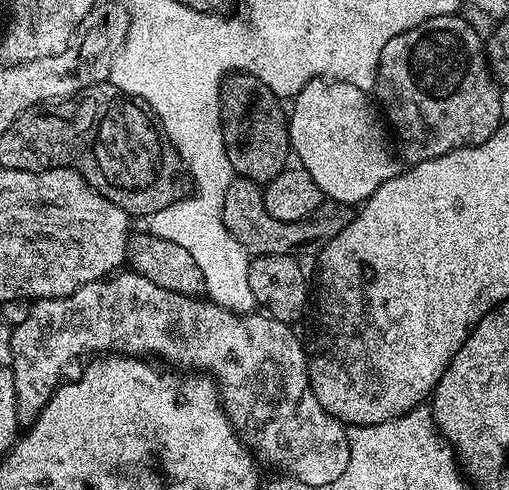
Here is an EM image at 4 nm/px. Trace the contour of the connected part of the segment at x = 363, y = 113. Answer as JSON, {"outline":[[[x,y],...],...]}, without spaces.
{"outline":[[[317,78],[306,82],[306,86],[302,86],[302,90],[291,101],[292,112],[290,108],[287,113],[291,151],[295,159],[296,156],[300,159],[297,160],[299,167],[305,168],[310,178],[318,182],[318,190],[322,190],[329,201],[349,206],[363,205],[374,194],[374,190],[378,190],[378,186],[390,182],[390,178],[402,171],[401,161],[396,161],[388,149],[388,140],[384,137],[385,125],[376,121],[368,99],[369,93],[363,92],[358,86],[350,86],[350,82]]]}

